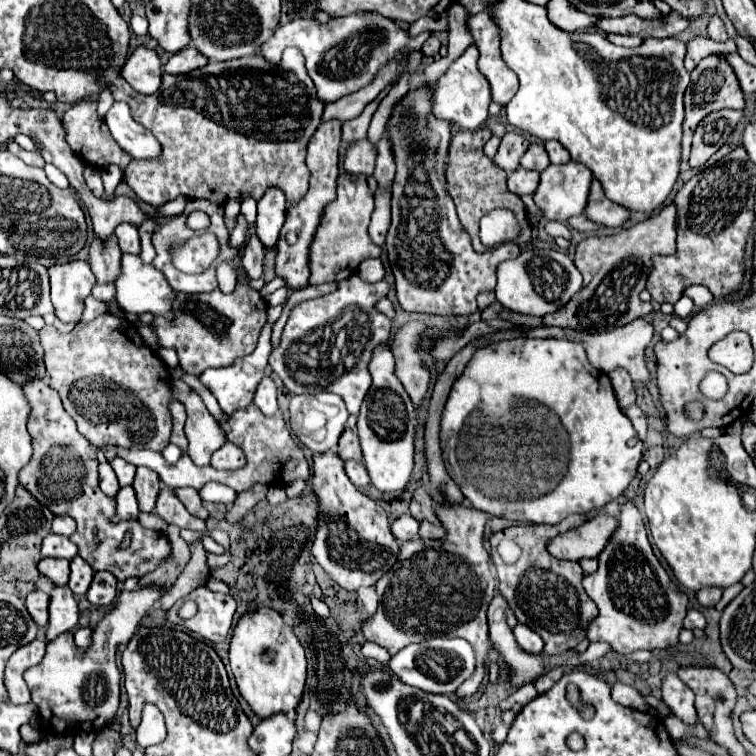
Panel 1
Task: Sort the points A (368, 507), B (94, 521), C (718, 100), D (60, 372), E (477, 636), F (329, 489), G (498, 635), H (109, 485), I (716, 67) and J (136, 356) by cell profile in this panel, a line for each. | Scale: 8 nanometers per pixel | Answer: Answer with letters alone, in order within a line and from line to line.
A F
B
C I
D J
E
G
H

